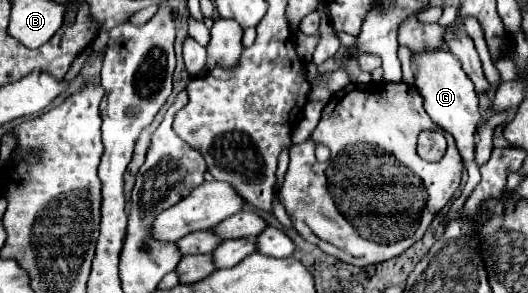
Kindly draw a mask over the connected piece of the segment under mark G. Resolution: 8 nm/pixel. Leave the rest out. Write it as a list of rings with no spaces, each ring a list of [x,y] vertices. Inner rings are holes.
[[[437,48],[435,52],[427,50],[427,52],[421,52],[421,54],[415,54],[413,64],[415,64],[415,78],[417,78],[415,88],[419,90],[419,94],[425,100],[427,114],[431,116],[431,120],[435,124],[439,124],[445,132],[449,132],[455,138],[457,148],[461,152],[461,158],[463,158],[463,162],[467,166],[467,172],[469,172],[469,180],[467,180],[461,196],[451,204],[449,220],[447,220],[447,222],[451,222],[481,180],[479,168],[473,162],[473,158],[475,158],[475,132],[477,132],[477,126],[481,124],[481,114],[479,114],[479,108],[477,108],[477,94],[473,90],[471,80],[463,72],[463,68],[459,64],[459,58],[453,52],[449,52],[447,48]]]

